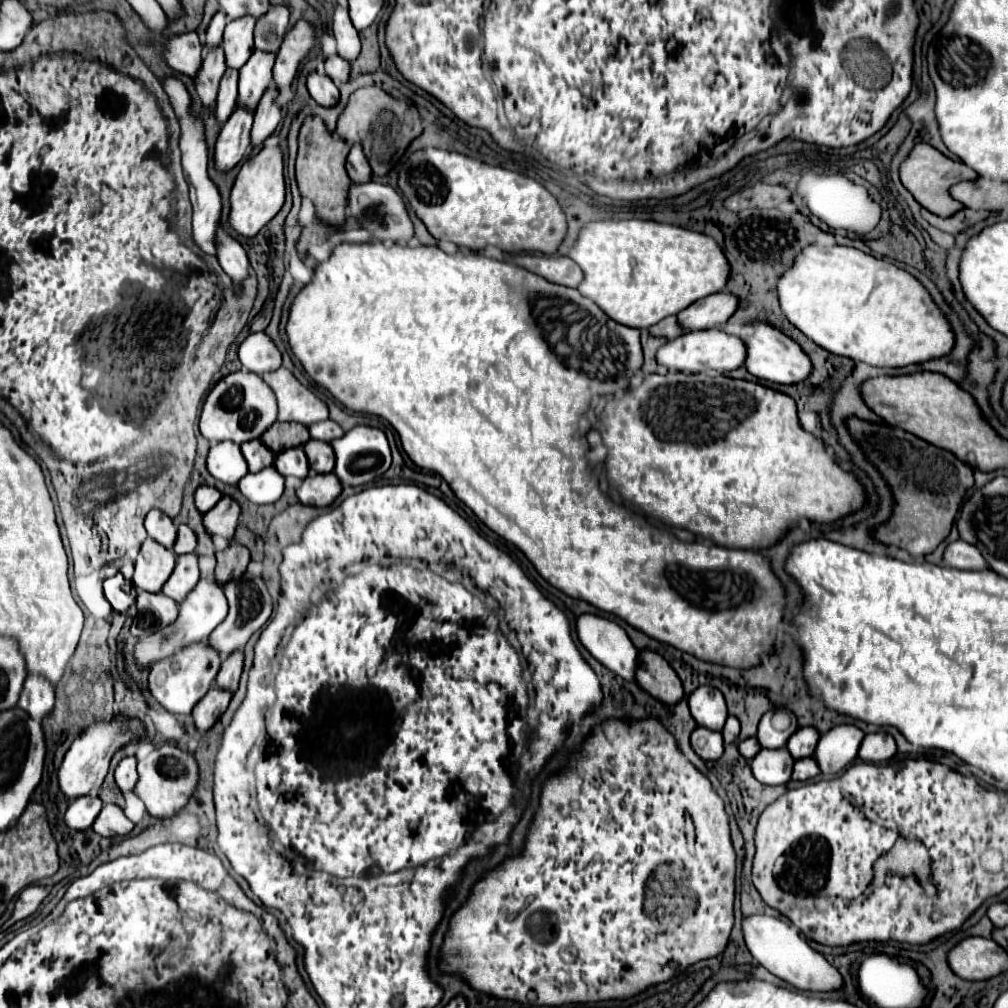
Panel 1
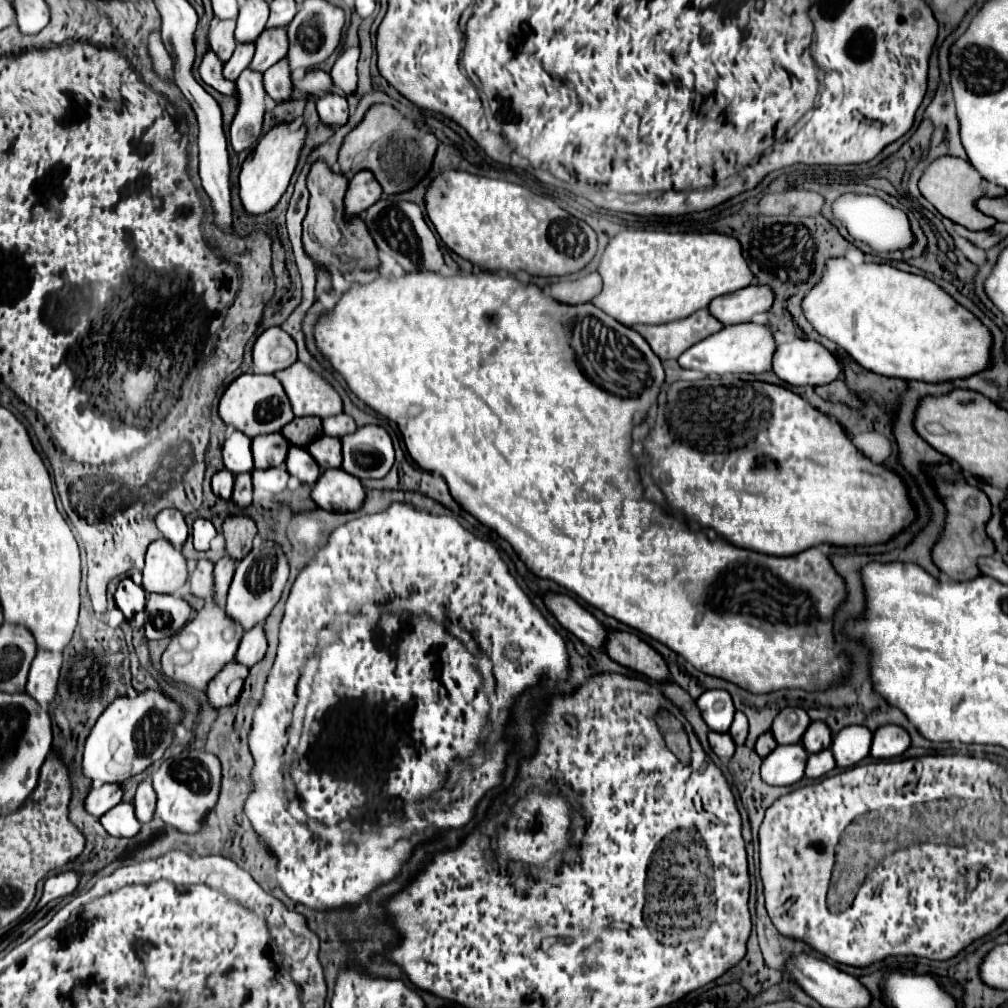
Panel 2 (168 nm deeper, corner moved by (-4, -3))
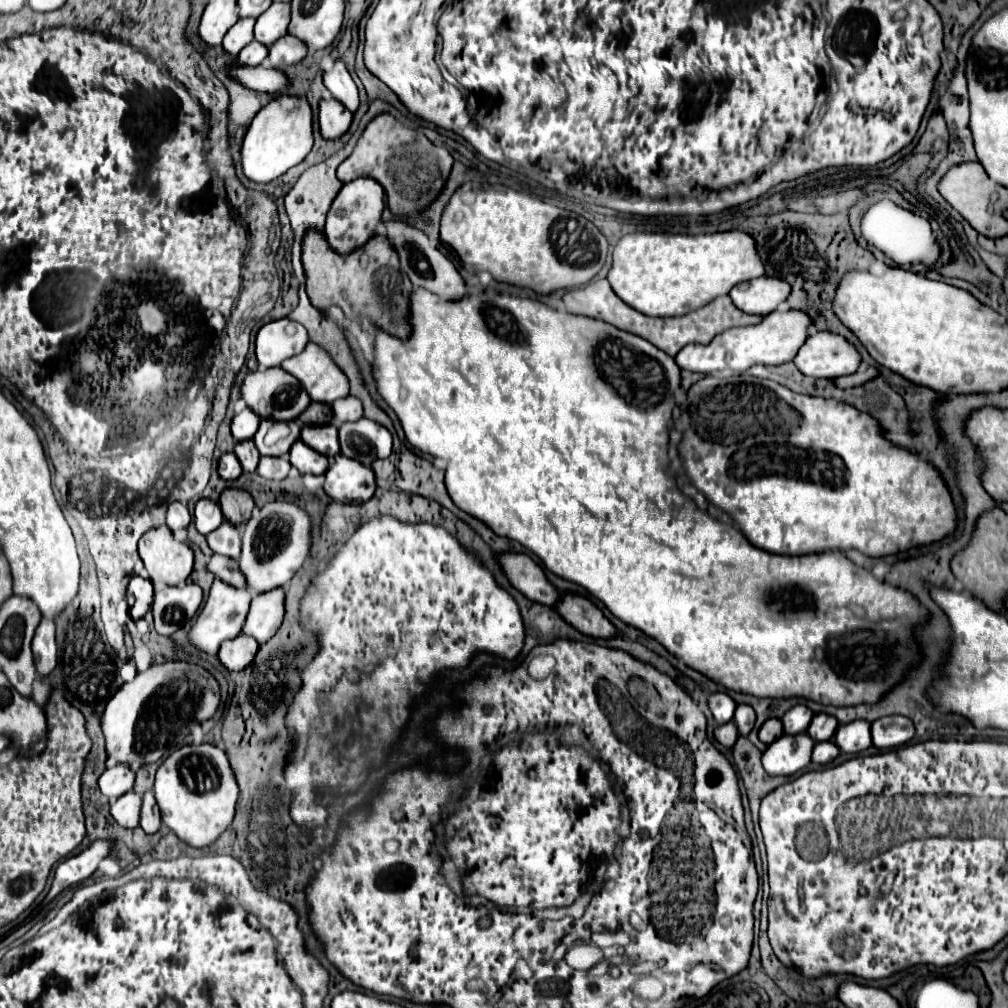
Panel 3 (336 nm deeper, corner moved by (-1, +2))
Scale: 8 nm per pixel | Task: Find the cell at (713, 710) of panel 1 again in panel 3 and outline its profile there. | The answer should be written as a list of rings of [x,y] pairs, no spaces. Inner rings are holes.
[[[717,692],[717,694],[709,696],[709,708],[711,708],[717,724],[729,722],[733,718],[735,706],[737,706],[735,700],[729,694],[725,694],[725,692]]]

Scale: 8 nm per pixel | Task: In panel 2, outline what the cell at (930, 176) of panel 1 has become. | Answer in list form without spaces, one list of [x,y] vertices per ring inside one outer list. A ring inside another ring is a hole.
[[[950,155],[938,157],[936,161],[932,161],[924,169],[924,173],[922,173],[920,181],[918,181],[918,189],[938,209],[940,215],[948,217],[950,221],[954,221],[954,223],[958,223],[958,225],[962,225],[962,227],[966,227],[970,231],[990,229],[996,223],[996,219],[980,213],[974,207],[974,201],[978,197],[1000,197],[1000,195],[1006,195],[1006,189],[1004,187],[998,187],[998,185],[982,179],[968,161],[954,159]]]

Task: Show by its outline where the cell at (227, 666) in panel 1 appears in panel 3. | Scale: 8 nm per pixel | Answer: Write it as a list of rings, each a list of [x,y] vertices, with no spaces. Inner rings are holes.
[[[285,586],[271,592],[253,596],[243,634],[253,636],[259,644],[265,644],[281,626],[285,618]]]

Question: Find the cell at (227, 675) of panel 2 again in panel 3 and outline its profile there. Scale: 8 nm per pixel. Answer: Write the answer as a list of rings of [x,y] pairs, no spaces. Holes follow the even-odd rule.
[[[235,636],[235,640],[225,640],[219,648],[219,660],[229,672],[239,672],[249,666],[257,654],[259,644],[251,636]]]

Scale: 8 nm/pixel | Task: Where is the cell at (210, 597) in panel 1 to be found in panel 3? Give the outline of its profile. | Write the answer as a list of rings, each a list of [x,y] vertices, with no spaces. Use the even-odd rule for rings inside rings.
[[[223,520],[223,524],[207,534],[207,542],[215,554],[223,554],[229,558],[239,558],[241,554],[241,528]]]

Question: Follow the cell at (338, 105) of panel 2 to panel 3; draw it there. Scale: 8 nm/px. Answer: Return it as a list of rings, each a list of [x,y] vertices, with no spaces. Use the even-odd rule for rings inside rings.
[[[335,98],[321,100],[319,104],[319,124],[321,124],[321,134],[325,140],[335,140],[341,138],[349,126],[351,126],[353,114]]]

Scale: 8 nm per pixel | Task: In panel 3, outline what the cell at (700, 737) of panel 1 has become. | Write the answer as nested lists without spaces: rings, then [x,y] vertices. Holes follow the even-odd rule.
[[[727,722],[727,724],[715,728],[715,738],[717,738],[717,742],[721,742],[723,746],[729,746],[729,748],[731,748],[731,746],[737,742],[737,738],[739,738],[739,730],[735,728],[733,722]]]

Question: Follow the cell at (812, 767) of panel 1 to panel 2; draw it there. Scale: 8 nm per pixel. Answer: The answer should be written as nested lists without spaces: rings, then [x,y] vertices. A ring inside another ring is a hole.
[[[828,749],[820,751],[820,753],[814,753],[808,757],[808,763],[806,763],[806,777],[808,779],[818,779],[822,775],[826,775],[828,771],[834,769],[834,757]]]

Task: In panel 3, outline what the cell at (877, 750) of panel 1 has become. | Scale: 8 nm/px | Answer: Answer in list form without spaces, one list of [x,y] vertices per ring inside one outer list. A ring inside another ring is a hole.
[[[885,716],[871,724],[873,746],[879,750],[891,750],[907,744],[915,736],[913,722],[905,716]]]

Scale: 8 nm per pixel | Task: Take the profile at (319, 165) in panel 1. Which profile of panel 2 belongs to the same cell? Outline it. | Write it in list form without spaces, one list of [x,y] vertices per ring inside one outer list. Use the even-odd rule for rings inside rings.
[[[314,161],[306,179],[308,191],[310,191],[310,203],[308,213],[304,217],[304,249],[310,257],[316,255],[318,263],[322,265],[336,265],[342,273],[354,271],[356,267],[368,269],[378,267],[378,255],[376,245],[360,217],[346,219],[344,211],[344,195],[348,189],[348,179],[344,173],[332,171],[324,161]],[[346,255],[346,257],[344,257]]]

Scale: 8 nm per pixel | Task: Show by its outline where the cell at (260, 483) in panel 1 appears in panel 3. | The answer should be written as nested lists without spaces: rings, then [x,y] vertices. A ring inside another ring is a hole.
[[[261,456],[261,462],[257,466],[257,474],[261,474],[267,480],[283,480],[291,470],[291,462],[281,456]]]

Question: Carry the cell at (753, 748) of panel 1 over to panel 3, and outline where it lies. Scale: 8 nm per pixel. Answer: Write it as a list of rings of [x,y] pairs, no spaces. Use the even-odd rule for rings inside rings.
[[[779,718],[767,720],[767,722],[761,726],[761,730],[759,730],[759,738],[761,738],[761,742],[765,742],[765,744],[771,744],[771,742],[777,740],[779,736],[783,736],[783,724],[781,724]]]

